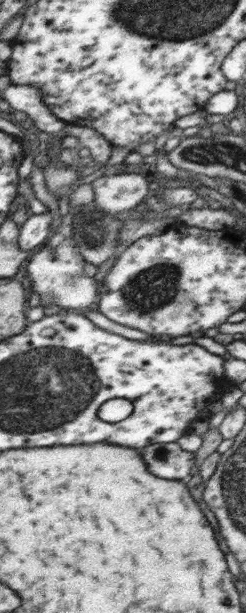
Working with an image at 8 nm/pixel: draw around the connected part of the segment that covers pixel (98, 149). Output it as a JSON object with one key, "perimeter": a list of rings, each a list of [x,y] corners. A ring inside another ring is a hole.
{"perimeter":[[[66,123],[63,128],[66,130],[66,136],[74,136],[79,140],[80,146],[89,149],[90,162],[99,162],[106,167],[107,160],[111,156],[112,144],[93,128],[86,126],[77,126]]]}

